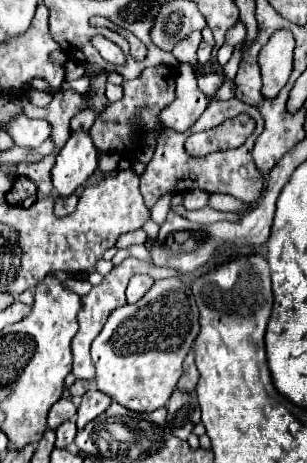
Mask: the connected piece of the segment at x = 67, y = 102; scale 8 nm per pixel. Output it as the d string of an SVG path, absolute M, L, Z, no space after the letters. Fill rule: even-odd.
M54 94L52 102L44 108L24 108L24 114L28 118L44 118L52 124L52 140L56 148L62 148L66 140L70 138L70 118L80 112L82 108L82 96L80 94Z

